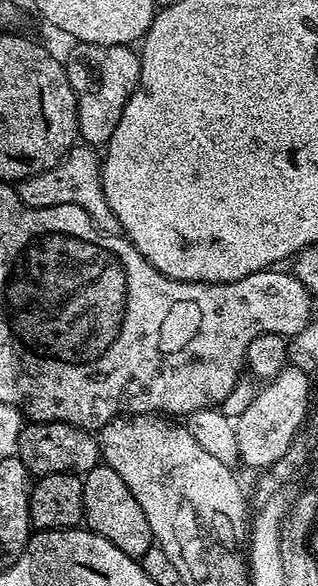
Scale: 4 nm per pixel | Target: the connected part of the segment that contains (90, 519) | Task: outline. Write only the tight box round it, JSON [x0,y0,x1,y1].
[83,465,154,561]

